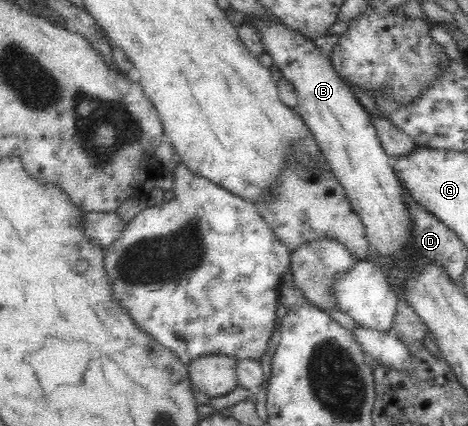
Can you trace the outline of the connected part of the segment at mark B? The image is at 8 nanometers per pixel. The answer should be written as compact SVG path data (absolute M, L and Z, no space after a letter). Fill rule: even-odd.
M251 17L248 24L259 31L261 43L263 43L266 52L273 57L274 65L281 71L283 77L295 87L298 96L295 111L300 114L304 124L315 138L322 156L335 175L335 179L343 185L353 211L361 217L361 223L363 223L365 235L367 235L367 243L369 243L367 260L374 262L379 255L391 257L391 259L408 259L410 251L408 250L410 247L408 240L410 239L412 220L403 200L401 182L397 179L391 164L392 159L381 146L369 112L359 103L349 84L338 76L330 58L319 51L319 47L315 45L312 38L288 28L276 17L271 17L271 20L258 20L257 17Z

